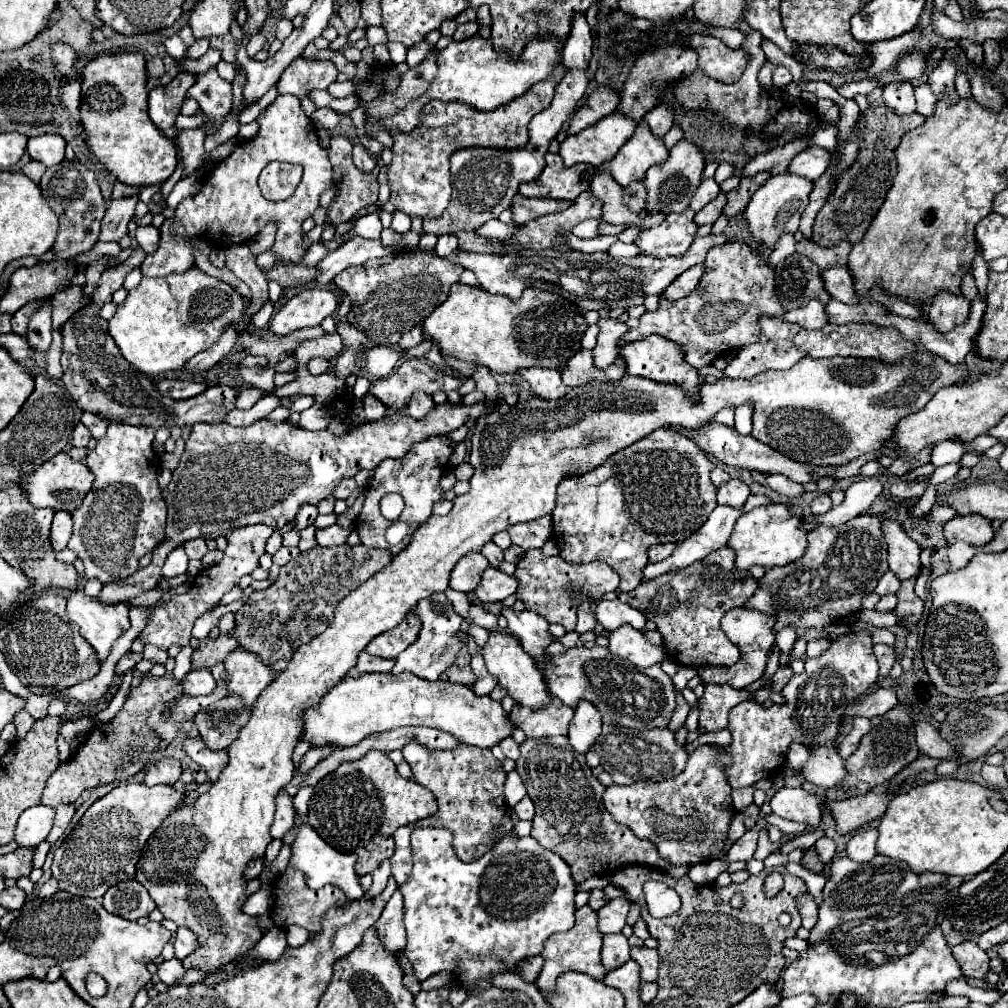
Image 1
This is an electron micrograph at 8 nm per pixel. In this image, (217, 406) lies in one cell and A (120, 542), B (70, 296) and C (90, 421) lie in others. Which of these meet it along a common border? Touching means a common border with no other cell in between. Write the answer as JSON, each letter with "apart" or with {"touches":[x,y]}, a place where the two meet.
{"A":{"touches":[132,425]},"B":{"touches":[76,311]},"C":{"touches":[96,415]}}

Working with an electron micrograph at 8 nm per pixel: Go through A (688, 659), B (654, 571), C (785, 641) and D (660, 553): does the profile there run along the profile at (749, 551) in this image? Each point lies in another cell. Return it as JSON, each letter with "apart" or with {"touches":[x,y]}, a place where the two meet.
{"A":{"touches":[735,558]},"B":{"touches":[733,528]},"C":"apart","D":"apart"}

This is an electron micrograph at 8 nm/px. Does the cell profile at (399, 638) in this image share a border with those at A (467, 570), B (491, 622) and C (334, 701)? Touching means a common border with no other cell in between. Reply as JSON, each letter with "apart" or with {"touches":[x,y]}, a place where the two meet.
{"A":"apart","B":"apart","C":"apart"}

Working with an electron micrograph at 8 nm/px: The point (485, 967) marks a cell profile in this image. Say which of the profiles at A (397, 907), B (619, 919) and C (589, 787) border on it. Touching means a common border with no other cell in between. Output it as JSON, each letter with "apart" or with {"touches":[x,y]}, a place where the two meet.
{"A":{"touches":[403,917]},"B":"apart","C":{"touches":[557,855]}}

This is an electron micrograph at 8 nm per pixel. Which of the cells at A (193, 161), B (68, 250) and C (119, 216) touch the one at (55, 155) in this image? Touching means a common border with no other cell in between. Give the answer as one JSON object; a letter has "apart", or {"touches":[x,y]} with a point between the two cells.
{"A":"apart","B":{"touches":[56,163]},"C":"apart"}

